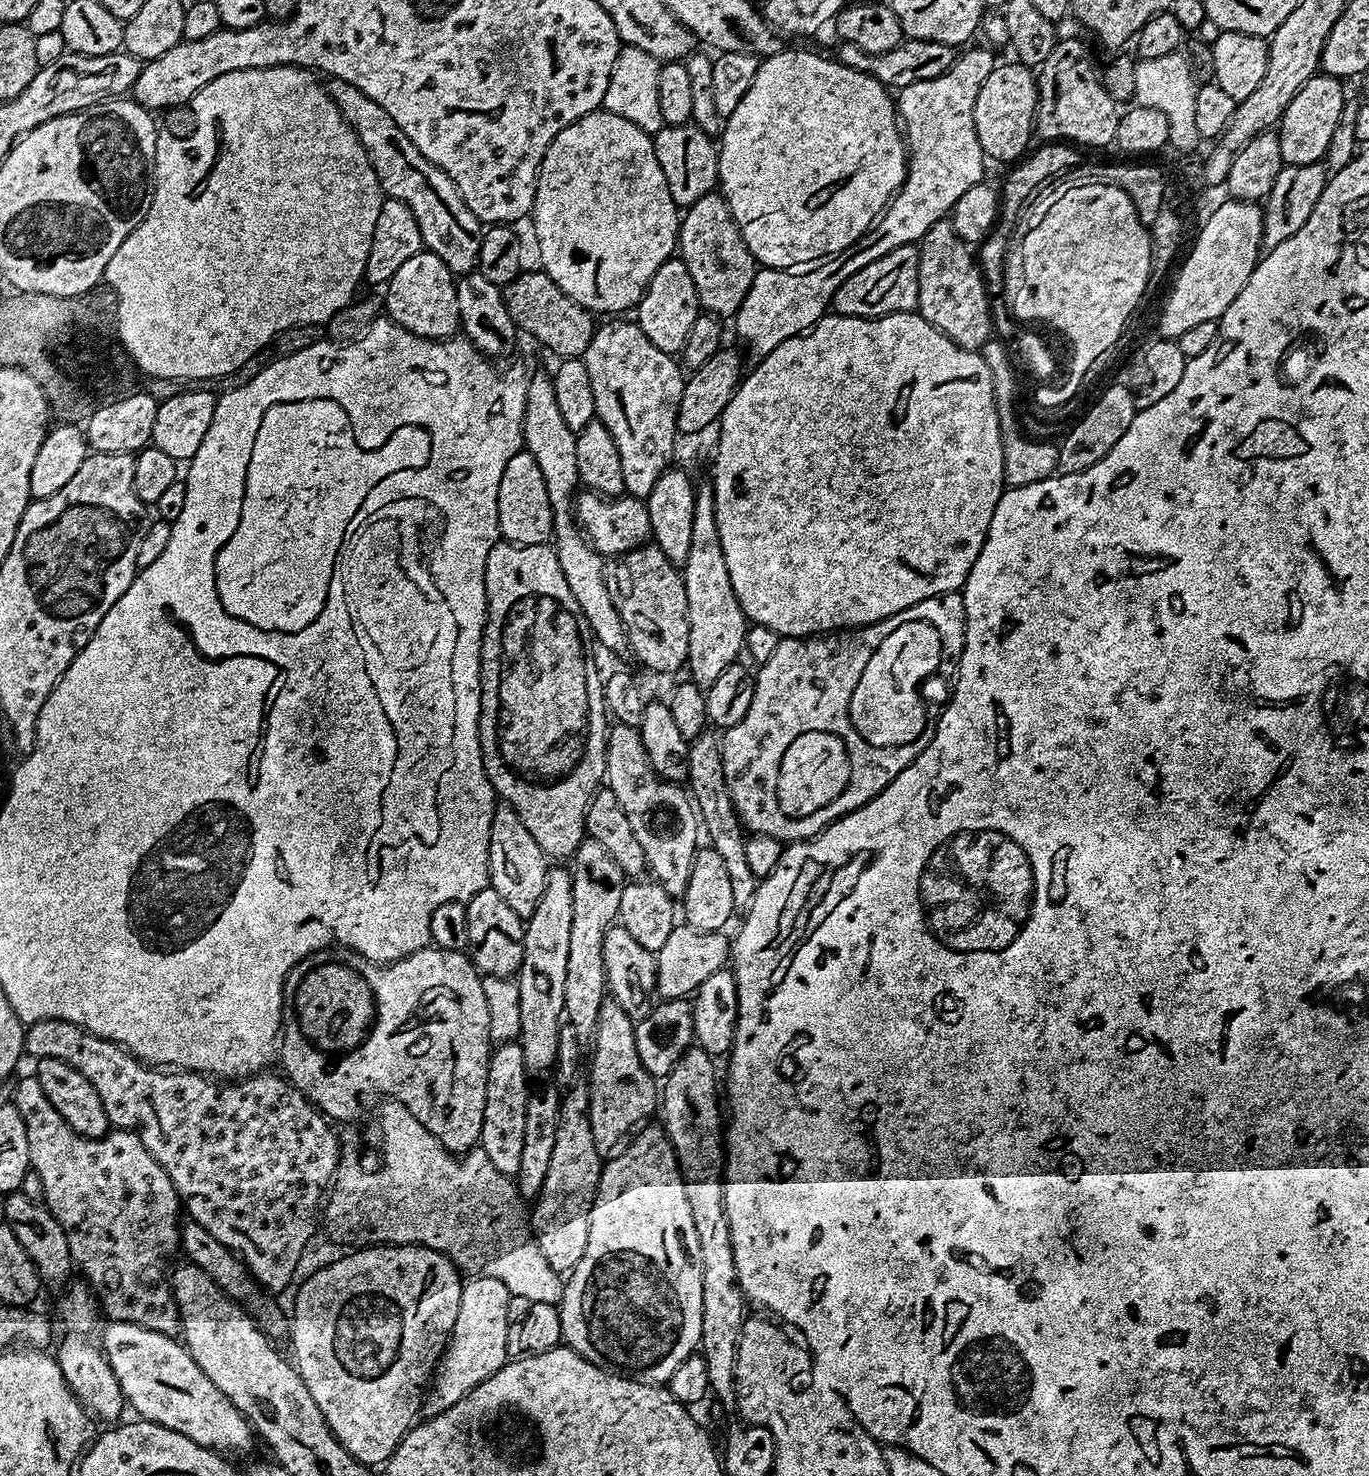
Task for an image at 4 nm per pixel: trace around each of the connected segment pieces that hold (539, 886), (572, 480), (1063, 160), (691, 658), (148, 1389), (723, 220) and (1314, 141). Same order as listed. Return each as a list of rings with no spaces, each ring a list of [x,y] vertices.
[[[500,806],[492,813],[492,825],[488,835],[488,879],[490,886],[510,905],[510,910],[521,918],[532,917],[540,904],[548,881],[549,857],[534,842],[530,830],[526,830],[522,818],[513,808]]]
[[[533,375],[529,379],[524,398],[522,444],[538,462],[538,470],[542,470],[542,478],[546,482],[552,507],[556,557],[562,566],[562,574],[566,574],[566,582],[578,602],[581,617],[586,621],[587,627],[588,624],[592,627],[592,632],[602,647],[613,648],[616,652],[625,651],[624,627],[618,610],[610,598],[610,590],[604,581],[605,561],[582,535],[574,519],[574,493],[580,484],[578,458],[574,458],[576,432],[568,428],[563,421],[561,411],[558,410],[551,375],[536,377]]]
[[[1044,142],[1039,145],[1041,148],[1033,147],[1023,158],[1015,161],[1004,180],[1004,185],[998,188],[998,223],[988,237],[983,240],[978,248],[978,267],[984,278],[984,285],[989,297],[996,298],[996,295],[1004,288],[1004,259],[1008,256],[1008,239],[1015,230],[1016,215],[1024,208],[1024,203],[1031,198],[1035,192],[1044,188],[1047,180],[1055,176],[1063,177],[1069,168],[1077,168],[1082,162],[1081,149],[1068,142]]]
[[[711,483],[695,489],[696,505],[694,506],[694,534],[690,542],[690,554],[682,565],[682,575],[686,586],[686,602],[688,603],[688,621],[690,622],[690,646],[686,671],[691,676],[691,683],[699,688],[708,689],[711,684],[726,670],[726,666],[735,663],[735,654],[746,644],[746,617],[740,609],[738,598],[734,594],[734,586],[730,582],[730,574],[726,570],[726,558],[722,554],[720,535],[716,525],[716,497]]]
[[[112,1322],[107,1326],[102,1343],[104,1357],[122,1386],[126,1404],[137,1412],[139,1419],[166,1426],[204,1448],[221,1453],[240,1452],[251,1446],[254,1429],[247,1418],[202,1374],[179,1339],[151,1332],[137,1324]]]
[[[709,194],[698,198],[698,202],[691,204],[683,213],[678,237],[678,256],[690,270],[690,278],[694,278],[701,309],[717,318],[735,317],[737,310],[742,306],[742,298],[746,298],[746,290],[750,290],[750,282],[756,277],[758,261],[746,246],[732,211],[728,209],[728,201],[723,195]]]
[[[1317,74],[1300,87],[1298,94],[1286,106],[1278,121],[1280,159],[1284,164],[1315,164],[1323,161],[1324,151],[1330,146],[1330,134],[1340,125],[1346,97],[1344,88],[1335,76]]]

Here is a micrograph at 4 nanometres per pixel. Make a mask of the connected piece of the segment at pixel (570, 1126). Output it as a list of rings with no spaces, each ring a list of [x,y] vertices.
[[[572,1086],[567,1089],[563,1093],[562,1099],[560,1101],[560,1116],[558,1118],[558,1126],[557,1126],[557,1134],[555,1135],[554,1141],[554,1152],[550,1157],[550,1166],[546,1171],[546,1178],[544,1185],[540,1190],[540,1194],[534,1200],[534,1203],[531,1205],[532,1208],[532,1226],[530,1222],[530,1228],[533,1228],[536,1231],[536,1235],[534,1235],[534,1241],[538,1250],[541,1252],[542,1257],[546,1258],[546,1262],[558,1272],[559,1274],[568,1274],[571,1273],[572,1269],[578,1266],[578,1262],[582,1258],[582,1254],[586,1254],[586,1246],[588,1245],[588,1239],[590,1238],[590,1222],[592,1218],[592,1201],[596,1198],[596,1193],[600,1187],[600,1173],[602,1171],[602,1159],[600,1160],[600,1156],[602,1156],[601,1149],[596,1147],[596,1143],[594,1142],[594,1134],[590,1130],[590,1114],[588,1111],[590,1110],[590,1098],[588,1097],[588,1089],[584,1086]]]

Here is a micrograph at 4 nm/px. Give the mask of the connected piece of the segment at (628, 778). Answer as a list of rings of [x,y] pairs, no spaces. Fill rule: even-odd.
[[[619,722],[611,725],[606,758],[606,788],[614,792],[614,797],[621,804],[626,819],[642,846],[647,871],[650,876],[652,874],[651,879],[673,898],[683,897],[698,851],[698,812],[690,803],[685,789],[680,787],[679,783],[657,776],[648,761],[639,731],[633,725]]]

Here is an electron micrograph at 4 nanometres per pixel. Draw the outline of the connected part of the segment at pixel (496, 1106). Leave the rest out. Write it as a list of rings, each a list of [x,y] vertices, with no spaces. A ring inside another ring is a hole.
[[[519,1043],[504,1044],[501,1048],[493,1047],[488,1057],[488,1081],[486,1082],[486,1110],[482,1122],[482,1134],[479,1147],[483,1148],[486,1158],[493,1164],[495,1170],[509,1178],[516,1178],[521,1165],[523,1138],[526,1133],[526,1108],[530,1087],[528,1088],[530,1071],[524,1064],[523,1050]]]

